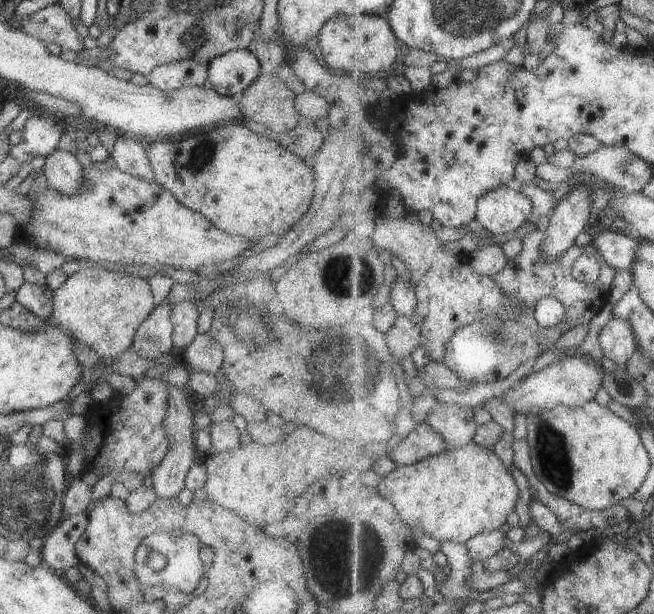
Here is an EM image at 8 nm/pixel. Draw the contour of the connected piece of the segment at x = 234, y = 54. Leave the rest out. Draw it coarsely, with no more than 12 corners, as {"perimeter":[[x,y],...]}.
{"perimeter":[[253,49],[226,52],[208,65],[222,96],[244,93],[261,74]]}

